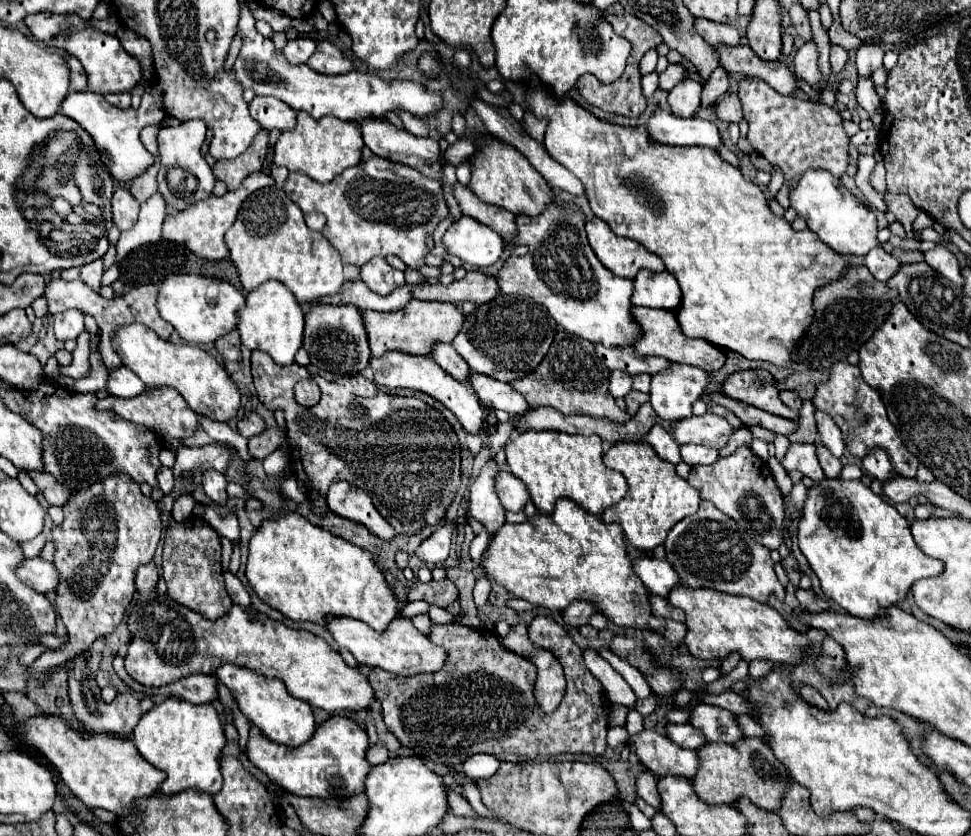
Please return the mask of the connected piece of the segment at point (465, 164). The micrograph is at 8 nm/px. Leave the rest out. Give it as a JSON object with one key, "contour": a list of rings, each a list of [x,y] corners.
{"contour":[[[463,159],[459,165],[455,165],[455,171],[457,171],[457,181],[461,185],[469,185],[469,181],[471,181],[471,161]]]}

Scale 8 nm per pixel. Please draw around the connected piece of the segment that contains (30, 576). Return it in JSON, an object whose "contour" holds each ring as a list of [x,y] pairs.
{"contour":[[[37,557],[37,559],[27,559],[19,567],[19,577],[25,585],[33,587],[39,593],[51,593],[59,585],[59,571],[55,569],[53,563]]]}

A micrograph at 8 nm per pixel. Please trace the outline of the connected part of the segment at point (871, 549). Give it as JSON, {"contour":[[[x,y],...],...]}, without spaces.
{"contour":[[[823,479],[819,485],[809,489],[803,517],[799,521],[799,549],[807,557],[813,573],[819,577],[823,593],[837,601],[849,615],[861,619],[883,617],[889,607],[901,603],[907,597],[915,581],[937,577],[945,569],[943,561],[927,557],[917,547],[909,521],[861,481]]]}

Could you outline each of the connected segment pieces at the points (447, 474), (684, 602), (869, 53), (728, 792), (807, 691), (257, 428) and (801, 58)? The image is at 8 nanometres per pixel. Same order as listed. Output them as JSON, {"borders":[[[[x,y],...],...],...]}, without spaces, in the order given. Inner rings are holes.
{"borders":[[[[263,351],[251,353],[251,373],[257,389],[259,401],[275,411],[281,407],[285,411],[287,423],[287,445],[291,449],[291,473],[303,485],[315,515],[327,515],[327,489],[331,481],[345,479],[357,487],[365,487],[369,495],[375,495],[373,505],[379,507],[381,515],[395,523],[395,529],[405,535],[415,535],[427,525],[437,525],[449,505],[453,503],[459,483],[461,483],[461,447],[453,427],[447,419],[433,407],[429,407],[419,397],[401,397],[389,391],[379,389],[373,381],[365,379],[363,375],[341,377],[337,381],[327,381],[319,375],[311,375],[307,367],[297,363],[291,365],[277,365],[271,355]],[[301,379],[315,379],[321,387],[321,401],[315,407],[301,407],[295,401],[293,387]]],[[[685,585],[671,591],[669,603],[683,609],[687,615],[685,645],[693,657],[723,661],[731,653],[737,653],[745,661],[765,659],[781,665],[799,665],[807,659],[803,649],[807,645],[811,647],[811,641],[805,633],[795,633],[771,605],[763,605],[743,595],[719,593],[715,589],[687,589]]],[[[865,41],[855,55],[855,65],[859,75],[871,75],[877,67],[883,65],[883,49],[879,43]]],[[[747,737],[735,745],[707,743],[703,749],[697,749],[697,755],[701,759],[701,767],[693,779],[693,789],[711,805],[733,805],[737,799],[747,797],[767,811],[777,811],[785,791],[793,785],[787,767],[773,755],[771,747],[763,739]]],[[[803,685],[803,687],[799,689],[799,695],[803,697],[803,701],[807,701],[807,703],[811,703],[811,705],[817,705],[817,709],[827,709],[827,701],[819,695],[817,689],[813,689],[813,687],[809,687],[809,685]]],[[[251,411],[249,415],[245,415],[245,417],[237,423],[237,431],[239,431],[243,437],[259,435],[263,429],[265,429],[265,421],[263,421],[255,411]]],[[[815,41],[805,43],[803,47],[797,49],[795,53],[795,75],[799,79],[803,79],[805,83],[811,85],[811,89],[823,89],[827,85],[825,75],[819,71],[819,53],[817,53],[817,45]]]]}

